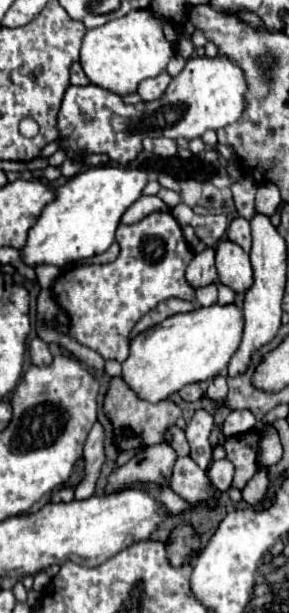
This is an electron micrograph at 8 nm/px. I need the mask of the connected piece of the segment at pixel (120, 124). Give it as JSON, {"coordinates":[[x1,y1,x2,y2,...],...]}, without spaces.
{"coordinates":[[203,56,203,58,187,60,185,68,171,80,165,94,153,102,125,104,121,96,117,96,109,90,103,90,95,84,69,86,65,96,63,96,59,116,57,116,57,130,59,130,59,138,61,138,61,148,67,152,67,158,71,158,79,164,83,164,81,156,89,156,89,154,107,154,117,164,129,164,143,150,145,138,193,140,193,138,201,138,205,130,219,130,227,124,237,122,245,110,245,90,247,90,247,84,243,78,243,70,221,56,217,56,217,58,205,58]]}

